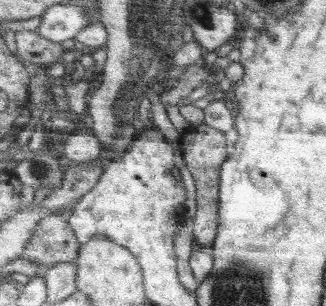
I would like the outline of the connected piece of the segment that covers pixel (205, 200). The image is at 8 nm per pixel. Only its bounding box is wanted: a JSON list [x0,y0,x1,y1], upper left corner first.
[180,122,230,247]

